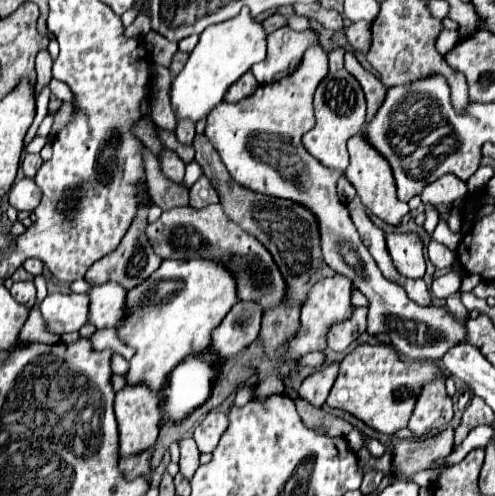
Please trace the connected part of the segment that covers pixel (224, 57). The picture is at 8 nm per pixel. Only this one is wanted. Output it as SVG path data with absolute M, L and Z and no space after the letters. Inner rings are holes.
M248 10L240 12L236 18L212 24L200 34L198 46L190 52L182 72L172 80L170 104L174 108L176 122L192 120L194 124L210 114L210 110L220 104L228 88L252 68L252 64L266 58L266 32L262 24L256 22Z

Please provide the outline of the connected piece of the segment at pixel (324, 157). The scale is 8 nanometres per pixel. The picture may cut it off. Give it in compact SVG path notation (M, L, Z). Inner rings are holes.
M344 68L334 74L328 74L316 88L314 114L316 114L316 126L302 136L304 148L326 168L344 172L348 168L346 142L350 136L362 130L364 118L366 118L366 100L358 80Z

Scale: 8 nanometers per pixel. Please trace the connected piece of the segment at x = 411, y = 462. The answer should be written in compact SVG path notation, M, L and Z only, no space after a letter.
M444 428L436 436L420 438L420 440L400 440L392 446L392 470L396 480L406 480L430 468L436 460L446 458L454 448L454 428Z

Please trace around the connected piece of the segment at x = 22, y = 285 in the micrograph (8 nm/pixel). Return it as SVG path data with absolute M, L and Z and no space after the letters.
M14 282L14 286L10 288L12 296L16 302L32 308L32 304L36 302L36 288L34 282Z

